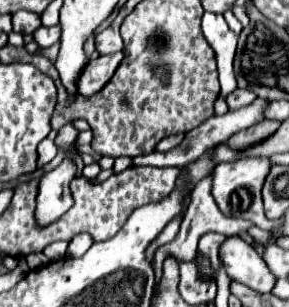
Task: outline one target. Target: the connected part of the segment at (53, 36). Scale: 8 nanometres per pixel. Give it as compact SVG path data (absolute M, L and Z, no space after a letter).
M39 26L35 32L33 32L33 40L41 46L41 48L49 48L53 44L57 44L61 40L61 26L51 26L51 28L45 28L45 26Z

